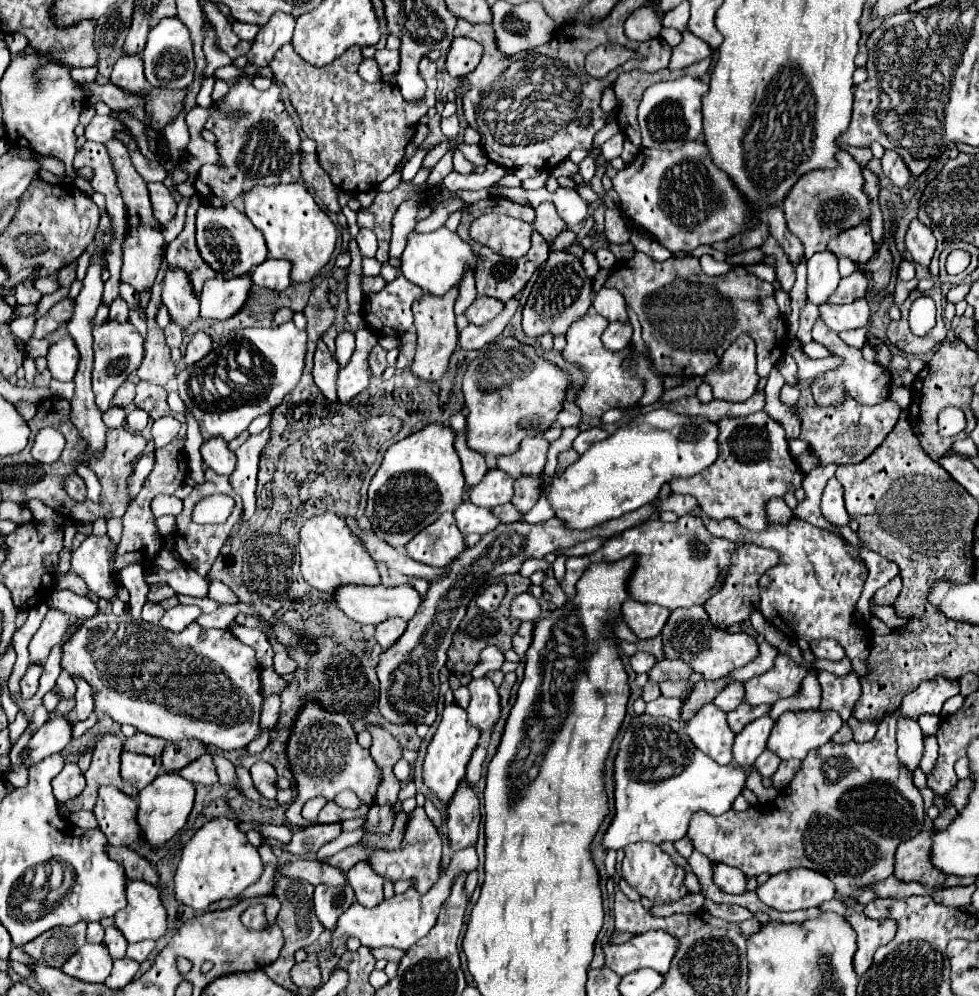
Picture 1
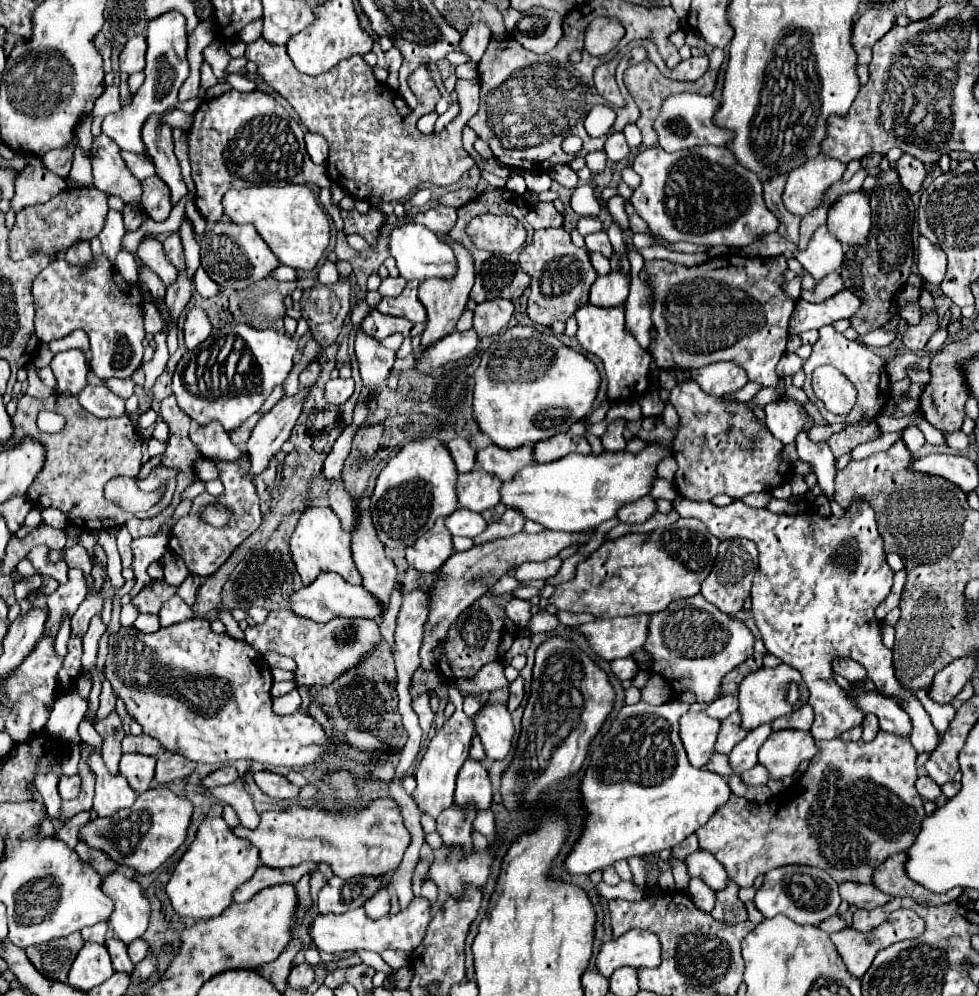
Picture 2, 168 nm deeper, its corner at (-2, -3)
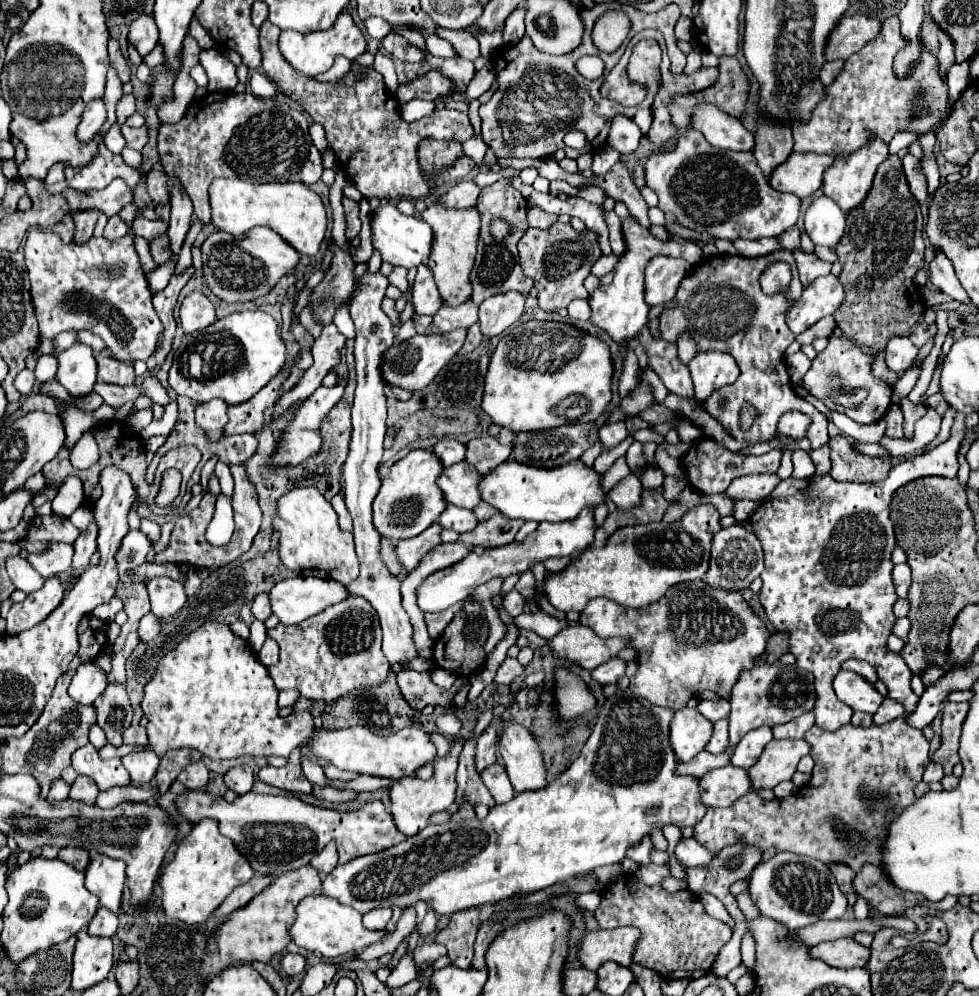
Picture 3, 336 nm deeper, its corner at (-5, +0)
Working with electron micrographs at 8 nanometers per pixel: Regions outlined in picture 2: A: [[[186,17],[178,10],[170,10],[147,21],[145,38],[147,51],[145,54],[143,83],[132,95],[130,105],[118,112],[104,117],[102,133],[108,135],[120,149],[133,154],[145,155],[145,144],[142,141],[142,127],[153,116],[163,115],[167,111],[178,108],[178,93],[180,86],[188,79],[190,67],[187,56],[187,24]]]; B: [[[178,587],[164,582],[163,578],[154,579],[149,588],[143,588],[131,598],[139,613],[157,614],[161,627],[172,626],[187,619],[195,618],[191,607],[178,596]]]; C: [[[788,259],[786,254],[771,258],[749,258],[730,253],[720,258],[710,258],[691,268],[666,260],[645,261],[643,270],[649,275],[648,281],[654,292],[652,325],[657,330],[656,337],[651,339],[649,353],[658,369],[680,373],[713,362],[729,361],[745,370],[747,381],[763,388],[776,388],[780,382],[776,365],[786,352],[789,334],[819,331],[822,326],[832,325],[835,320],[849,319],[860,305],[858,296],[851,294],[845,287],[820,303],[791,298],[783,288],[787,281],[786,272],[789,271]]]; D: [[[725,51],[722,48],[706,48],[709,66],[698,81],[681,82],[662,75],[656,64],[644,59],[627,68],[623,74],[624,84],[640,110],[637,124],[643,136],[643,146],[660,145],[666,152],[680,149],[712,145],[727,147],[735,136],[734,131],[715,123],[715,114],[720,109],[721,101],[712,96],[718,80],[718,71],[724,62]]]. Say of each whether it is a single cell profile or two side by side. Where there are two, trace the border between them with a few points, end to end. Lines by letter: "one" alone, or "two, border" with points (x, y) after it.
A: one
B: two, border (177, 593), (174, 593), (162, 604), (157, 614)
C: two, border (797, 301), (788, 320), (789, 333)
D: two, border (710, 95), (696, 92), (670, 95), (662, 103), (660, 113), (653, 124), (657, 144)

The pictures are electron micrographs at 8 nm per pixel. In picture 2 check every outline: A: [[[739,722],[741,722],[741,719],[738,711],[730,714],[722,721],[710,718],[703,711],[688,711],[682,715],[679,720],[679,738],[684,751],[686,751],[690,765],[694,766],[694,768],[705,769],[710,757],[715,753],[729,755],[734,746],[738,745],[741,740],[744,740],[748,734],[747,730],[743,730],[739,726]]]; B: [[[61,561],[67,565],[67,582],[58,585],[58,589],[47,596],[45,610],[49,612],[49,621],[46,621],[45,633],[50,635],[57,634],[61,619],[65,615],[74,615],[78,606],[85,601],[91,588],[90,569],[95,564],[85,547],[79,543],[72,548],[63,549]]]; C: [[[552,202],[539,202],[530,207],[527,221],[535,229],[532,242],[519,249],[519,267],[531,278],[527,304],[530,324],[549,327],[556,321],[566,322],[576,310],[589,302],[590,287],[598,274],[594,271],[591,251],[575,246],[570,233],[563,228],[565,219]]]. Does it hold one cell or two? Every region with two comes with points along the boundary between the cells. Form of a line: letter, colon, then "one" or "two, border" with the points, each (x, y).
A: two, border (721, 721), (714, 739), (713, 749), (715, 752)
B: two, border (67, 569), (69, 567), (77, 567), (85, 577), (88, 589)
C: two, border (562, 227), (548, 227), (535, 229)

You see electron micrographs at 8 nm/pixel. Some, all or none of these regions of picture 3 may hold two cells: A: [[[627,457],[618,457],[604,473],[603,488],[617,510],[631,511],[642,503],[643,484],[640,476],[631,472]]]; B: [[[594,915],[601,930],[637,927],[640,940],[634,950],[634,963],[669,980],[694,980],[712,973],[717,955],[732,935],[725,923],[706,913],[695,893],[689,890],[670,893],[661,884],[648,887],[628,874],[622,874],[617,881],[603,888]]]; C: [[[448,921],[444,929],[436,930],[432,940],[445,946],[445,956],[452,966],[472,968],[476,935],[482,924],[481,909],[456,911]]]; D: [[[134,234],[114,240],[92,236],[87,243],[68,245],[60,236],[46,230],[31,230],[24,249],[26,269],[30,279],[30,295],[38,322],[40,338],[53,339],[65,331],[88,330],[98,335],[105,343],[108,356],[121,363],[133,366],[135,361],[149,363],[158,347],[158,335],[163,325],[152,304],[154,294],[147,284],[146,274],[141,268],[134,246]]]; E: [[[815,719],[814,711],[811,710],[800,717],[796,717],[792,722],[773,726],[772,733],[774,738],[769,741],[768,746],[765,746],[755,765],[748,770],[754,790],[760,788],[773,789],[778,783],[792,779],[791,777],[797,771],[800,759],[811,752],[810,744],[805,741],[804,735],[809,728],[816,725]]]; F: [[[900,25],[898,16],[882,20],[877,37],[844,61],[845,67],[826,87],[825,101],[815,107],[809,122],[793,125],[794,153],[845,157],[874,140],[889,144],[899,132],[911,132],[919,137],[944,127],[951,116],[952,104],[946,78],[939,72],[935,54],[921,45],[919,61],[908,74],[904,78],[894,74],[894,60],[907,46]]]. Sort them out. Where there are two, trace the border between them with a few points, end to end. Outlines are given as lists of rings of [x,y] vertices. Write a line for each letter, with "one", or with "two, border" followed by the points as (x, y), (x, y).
A: two, border (632, 472), (629, 472), (608, 492)
B: one
C: one
D: one
E: two, border (773, 738), (788, 738), (803, 738)
F: one

